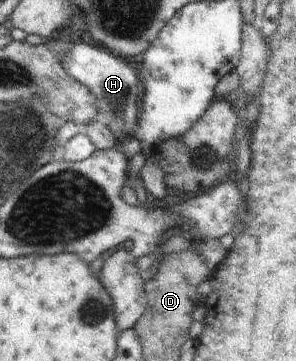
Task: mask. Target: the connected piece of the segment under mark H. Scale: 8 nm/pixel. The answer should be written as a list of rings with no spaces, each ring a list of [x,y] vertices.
[[[88,41],[76,44],[66,56],[58,57],[58,61],[62,63],[68,75],[85,85],[96,98],[98,111],[104,115],[116,143],[119,146],[129,146],[134,139],[139,115],[139,91],[136,84],[140,77],[132,69],[132,65],[126,63],[124,59],[120,61],[120,57],[104,51],[104,47],[92,45]]]

